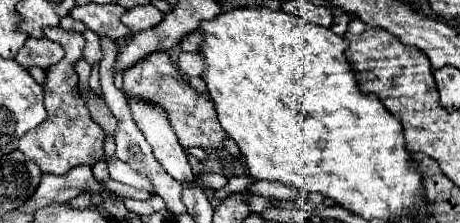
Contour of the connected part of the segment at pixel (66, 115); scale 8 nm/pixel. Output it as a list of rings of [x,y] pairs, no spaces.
[[[48,27],[46,37],[50,41],[56,41],[62,45],[66,51],[64,59],[50,67],[46,71],[46,83],[44,83],[44,105],[48,111],[48,119],[40,123],[36,129],[28,131],[20,139],[20,151],[26,155],[26,159],[34,161],[42,173],[54,173],[54,175],[64,175],[72,167],[90,163],[94,165],[104,157],[104,131],[98,127],[98,123],[92,121],[90,111],[86,103],[78,97],[78,73],[74,69],[76,61],[82,59],[82,49],[84,49],[84,37],[80,33],[68,33],[62,27]]]

